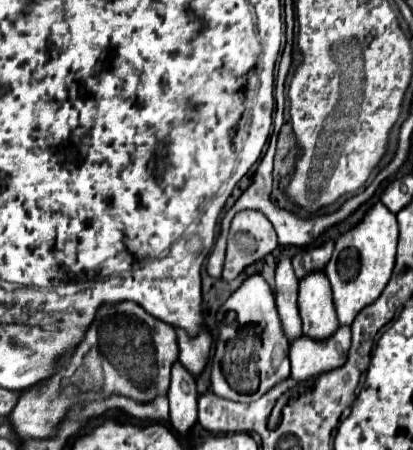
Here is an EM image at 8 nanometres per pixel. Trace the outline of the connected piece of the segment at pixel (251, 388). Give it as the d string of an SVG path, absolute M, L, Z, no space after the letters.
M261 274L243 282L231 298L217 312L219 338L211 362L211 388L217 396L233 402L253 402L267 394L273 386L287 380L289 368L289 342L283 338L275 296Z

